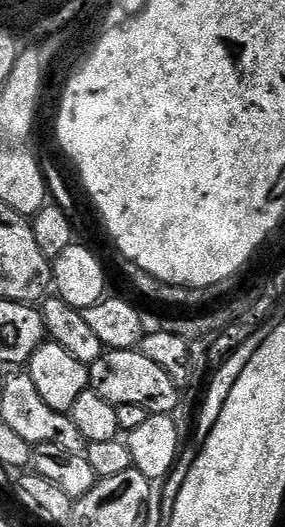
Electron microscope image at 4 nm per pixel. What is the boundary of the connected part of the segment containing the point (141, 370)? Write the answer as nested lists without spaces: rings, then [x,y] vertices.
[[[106,349],[99,361],[88,364],[89,386],[103,401],[112,403],[114,407],[123,405],[139,405],[148,413],[155,415],[172,415],[177,404],[182,402],[183,395],[180,395],[179,384],[171,381],[155,361],[143,357],[139,349],[131,351],[111,351]]]

